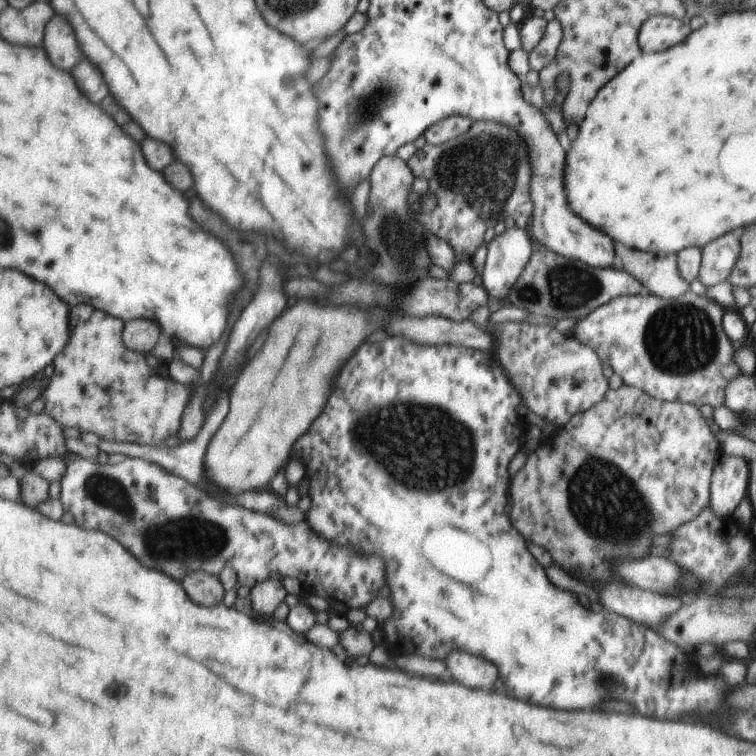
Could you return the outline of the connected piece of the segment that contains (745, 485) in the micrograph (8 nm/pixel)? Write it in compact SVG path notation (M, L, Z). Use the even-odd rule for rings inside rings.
M724 456L716 462L716 470L711 477L710 508L718 518L730 516L742 502L750 488L750 466L737 456Z

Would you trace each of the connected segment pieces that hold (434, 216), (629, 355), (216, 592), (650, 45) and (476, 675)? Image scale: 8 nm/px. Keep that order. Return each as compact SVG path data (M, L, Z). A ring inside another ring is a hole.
M475 121L472 128L464 135L440 145L424 145L407 160L416 178L425 179L429 190L438 198L438 206L434 212L420 215L421 228L445 240L454 254L460 259L464 252L472 254L480 244L484 244L486 230L494 229L498 222L508 216L514 218L517 227L528 228L528 220L532 214L531 181L534 172L531 167L531 155L528 154L527 142L516 130L490 121Z
M687 290L682 297L676 299L660 298L648 292L616 297L588 313L569 334L592 348L600 357L601 363L610 366L622 378L624 385L639 388L651 394L652 398L664 402L683 402L700 407L710 404L715 409L725 404L728 386L740 376L738 366L732 362L734 348L726 333L722 330L722 310L716 306L716 302L710 306L710 300L706 300L706 297L696 296L696 293Z
M195 571L184 580L184 586L192 592L196 602L204 602L206 606L222 604L226 598L226 588L218 575L206 571Z
M668 15L651 17L639 33L639 50L644 53L659 53L686 41L690 25Z
M468 652L448 654L446 668L458 682L464 682L464 686L472 688L492 688L494 680L498 678L498 670L492 662Z

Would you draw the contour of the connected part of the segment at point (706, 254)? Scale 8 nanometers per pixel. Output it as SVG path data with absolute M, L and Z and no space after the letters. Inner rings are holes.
M732 233L708 242L702 250L702 268L699 280L707 288L714 289L719 283L728 281L740 254L741 244Z

